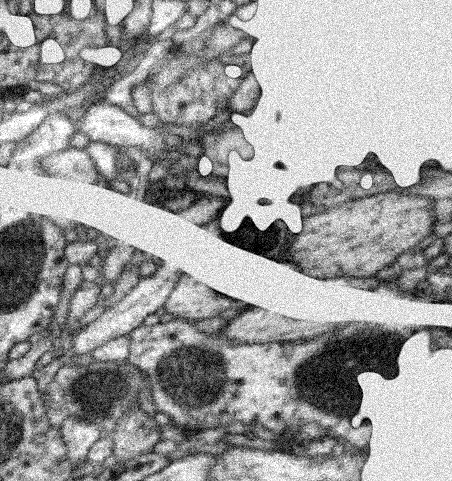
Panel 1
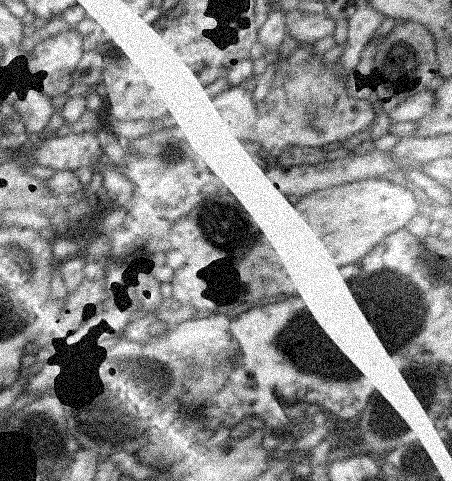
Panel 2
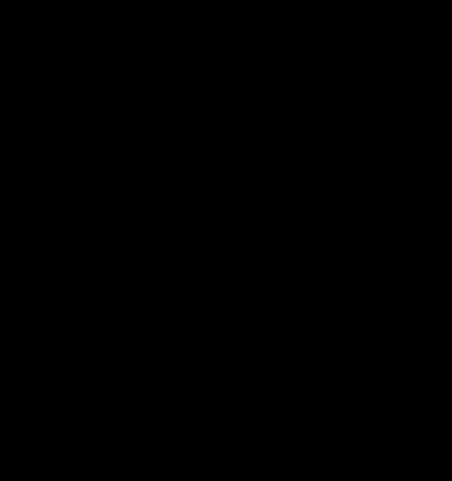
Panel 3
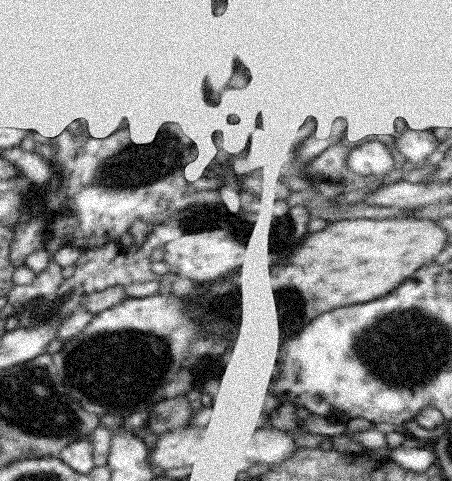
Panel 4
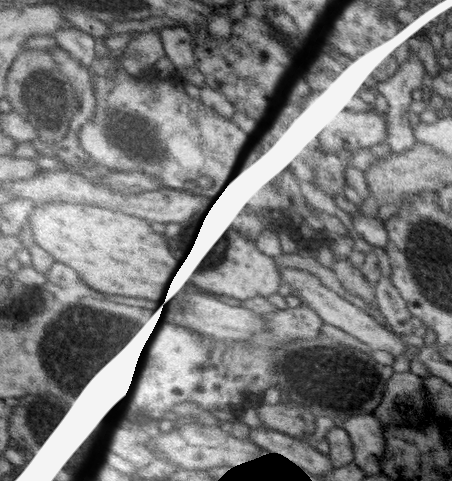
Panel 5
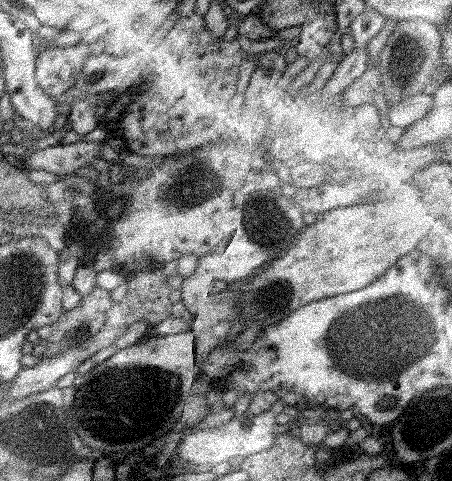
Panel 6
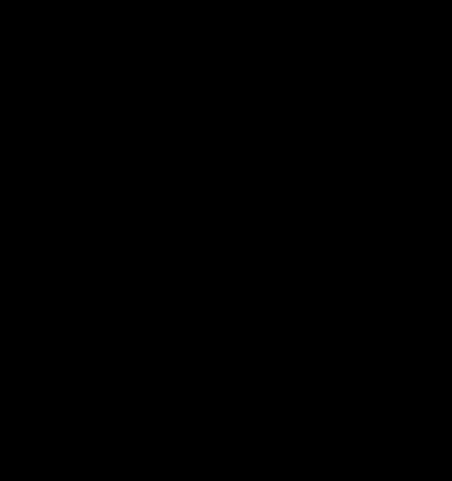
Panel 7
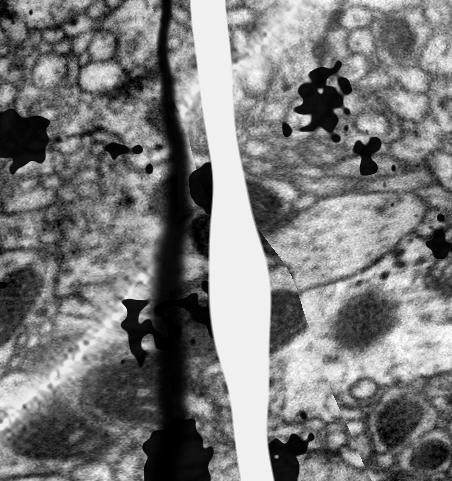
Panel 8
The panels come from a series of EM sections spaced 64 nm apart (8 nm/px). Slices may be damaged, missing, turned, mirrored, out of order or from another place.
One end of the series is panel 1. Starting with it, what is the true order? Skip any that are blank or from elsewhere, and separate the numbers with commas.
1, 5, 2, 6, 4, 8

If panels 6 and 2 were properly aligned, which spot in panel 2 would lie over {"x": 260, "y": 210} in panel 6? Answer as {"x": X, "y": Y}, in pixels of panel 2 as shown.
{"x": 219, "y": 211}

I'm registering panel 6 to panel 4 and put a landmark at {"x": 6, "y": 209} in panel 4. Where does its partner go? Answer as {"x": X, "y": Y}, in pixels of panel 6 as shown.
{"x": 47, "y": 234}

